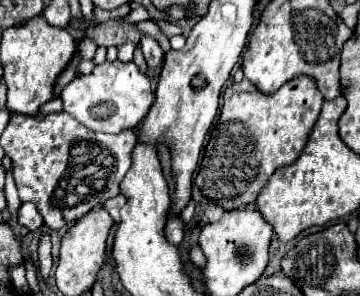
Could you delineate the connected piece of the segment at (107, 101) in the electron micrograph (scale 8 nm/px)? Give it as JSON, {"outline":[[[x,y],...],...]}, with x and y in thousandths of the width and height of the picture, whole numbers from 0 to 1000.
{"outline":[[[292,206],[258,233],[247,253],[208,260],[169,307],[175,375],[236,422],[253,443],[331,449],[342,436],[375,436],[375,422],[408,389],[431,341],[419,267],[369,206]]]}

